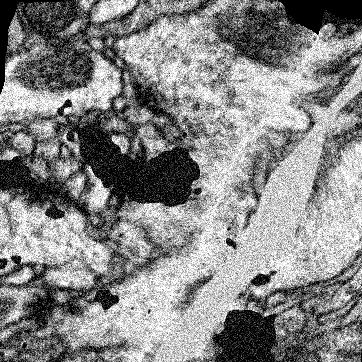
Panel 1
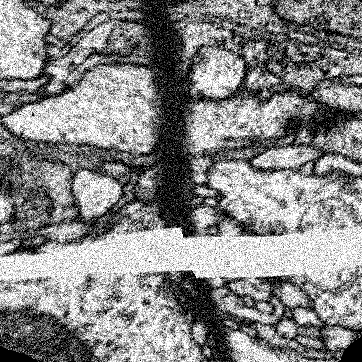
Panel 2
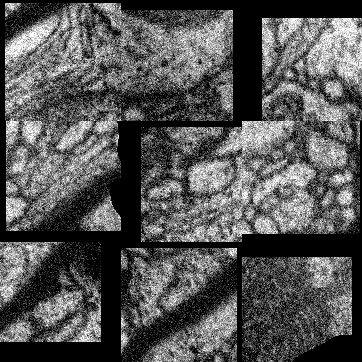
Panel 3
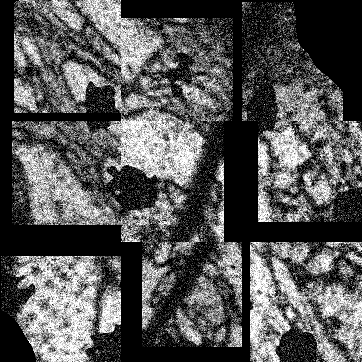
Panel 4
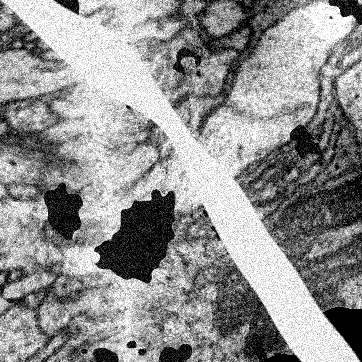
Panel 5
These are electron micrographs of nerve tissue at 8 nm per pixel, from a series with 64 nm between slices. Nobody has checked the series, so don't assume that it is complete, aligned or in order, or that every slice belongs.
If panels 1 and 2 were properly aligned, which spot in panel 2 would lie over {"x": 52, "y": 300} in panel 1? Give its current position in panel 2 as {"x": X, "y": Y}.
{"x": 313, "y": 132}

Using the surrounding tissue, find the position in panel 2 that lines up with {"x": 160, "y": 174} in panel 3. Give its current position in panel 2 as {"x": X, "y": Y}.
{"x": 256, "y": 106}

